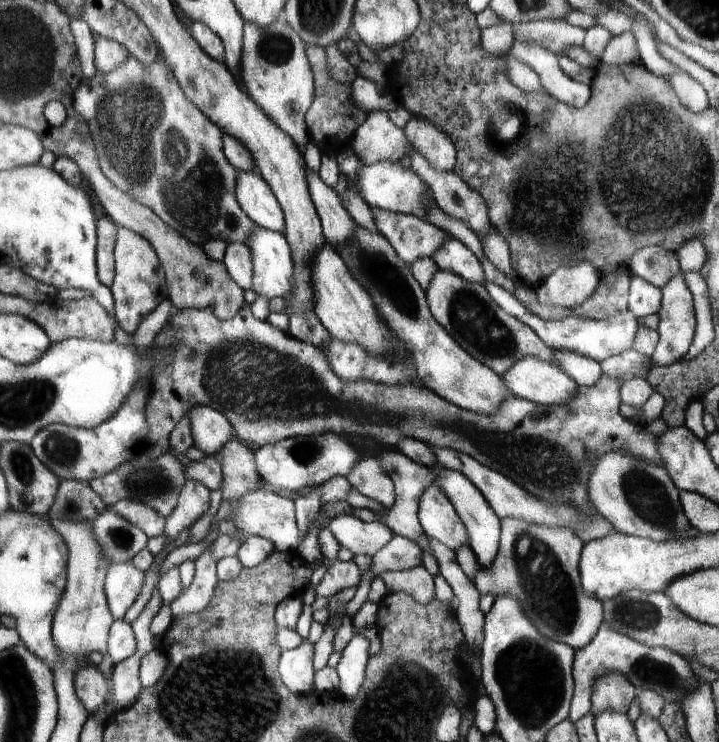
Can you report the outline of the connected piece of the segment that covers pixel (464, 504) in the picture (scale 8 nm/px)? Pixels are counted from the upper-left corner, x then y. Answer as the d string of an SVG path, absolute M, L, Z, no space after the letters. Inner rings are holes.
M436 464L432 469L435 469L437 474L434 484L438 485L439 489L442 489L449 495L449 498L453 501L453 506L457 507L458 514L462 517L462 522L465 522L467 526L469 535L468 545L475 554L477 564L482 569L492 567L494 559L497 557L498 552L500 552L501 519L492 510L489 502L486 502L481 491L463 474L452 469L444 469L439 464ZM437 466L440 469L436 468Z

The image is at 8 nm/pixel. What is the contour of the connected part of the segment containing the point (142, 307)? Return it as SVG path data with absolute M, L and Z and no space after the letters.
M119 226L116 237L116 276L110 290L114 299L115 319L133 335L143 318L169 298L168 279L153 245L136 231Z

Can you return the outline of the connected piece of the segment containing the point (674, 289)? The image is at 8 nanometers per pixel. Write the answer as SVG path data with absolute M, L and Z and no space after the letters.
M678 271L661 288L663 297L661 307L658 309L659 326L657 328L660 340L657 342L657 348L654 349L651 359L654 364L663 367L670 367L680 364L684 359L688 348L692 344L694 332L697 329L696 306L693 302L693 293L685 281L686 272Z

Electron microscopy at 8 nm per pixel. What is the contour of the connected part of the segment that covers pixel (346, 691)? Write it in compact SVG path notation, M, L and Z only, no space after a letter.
M356 633L341 652L335 668L340 679L338 692L343 697L351 699L360 690L359 686L365 679L365 670L371 657L368 649L368 638L362 633Z

